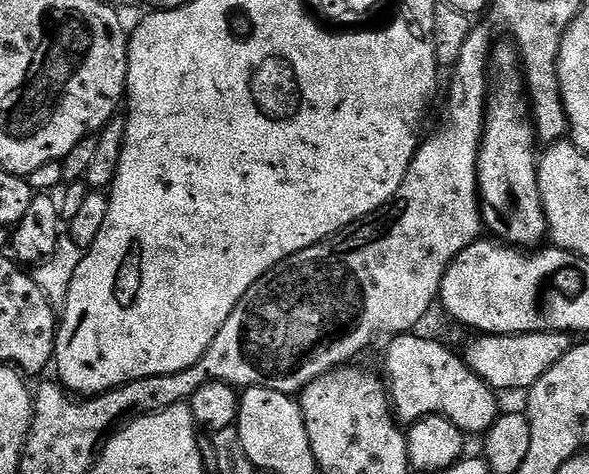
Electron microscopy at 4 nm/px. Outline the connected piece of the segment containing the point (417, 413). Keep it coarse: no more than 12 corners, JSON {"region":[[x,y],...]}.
{"region":[[410,331],[385,349],[402,426],[442,417],[466,435],[498,394],[457,352]]}

